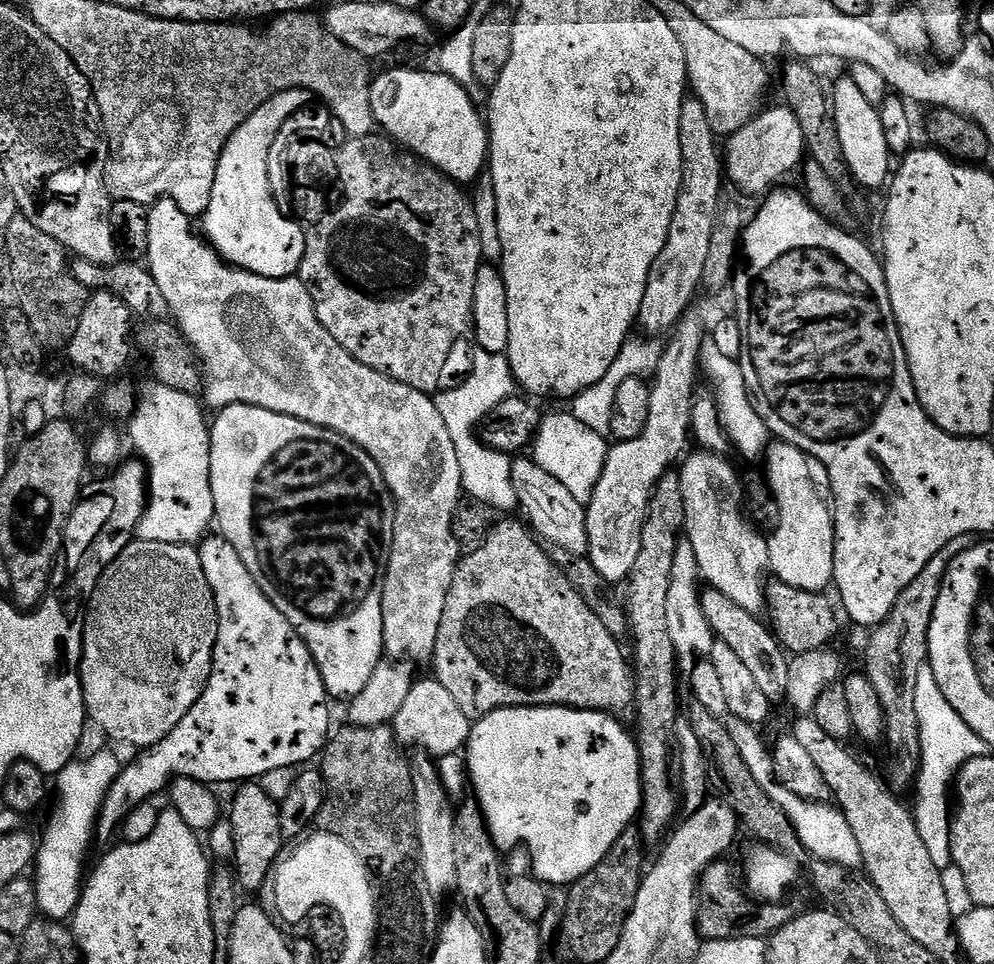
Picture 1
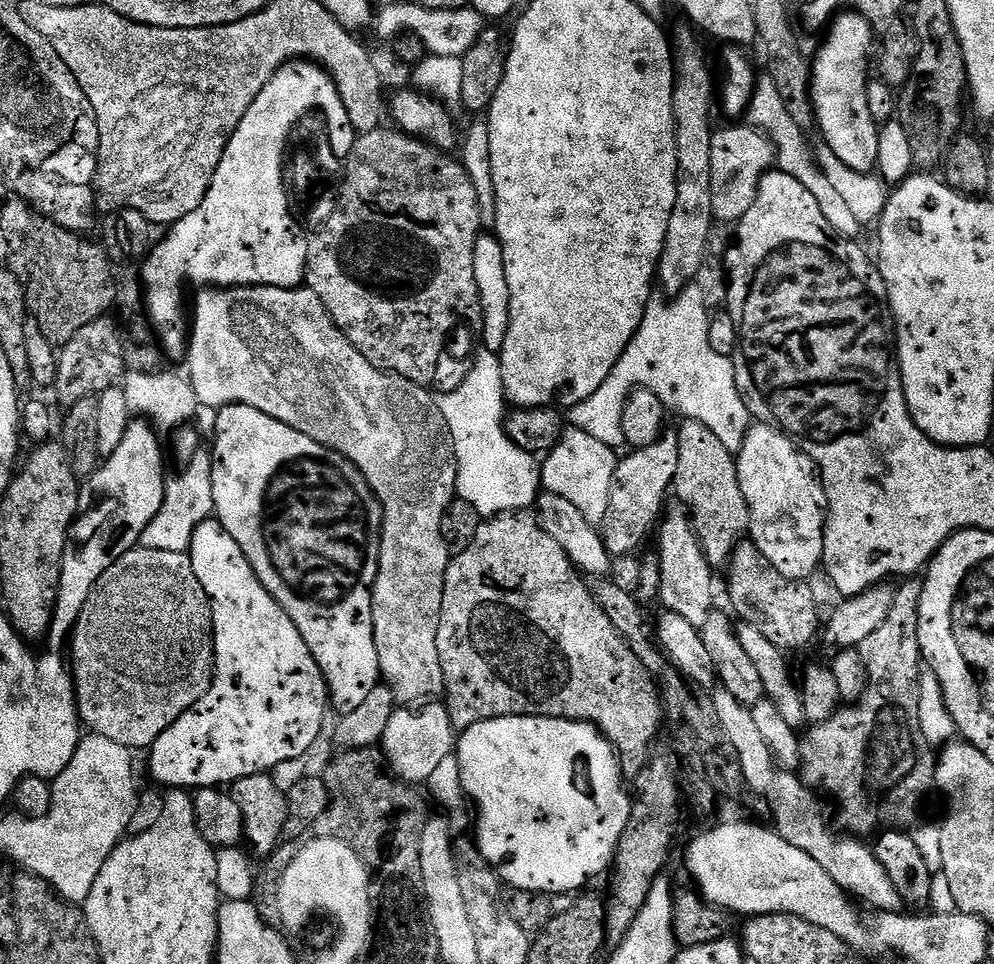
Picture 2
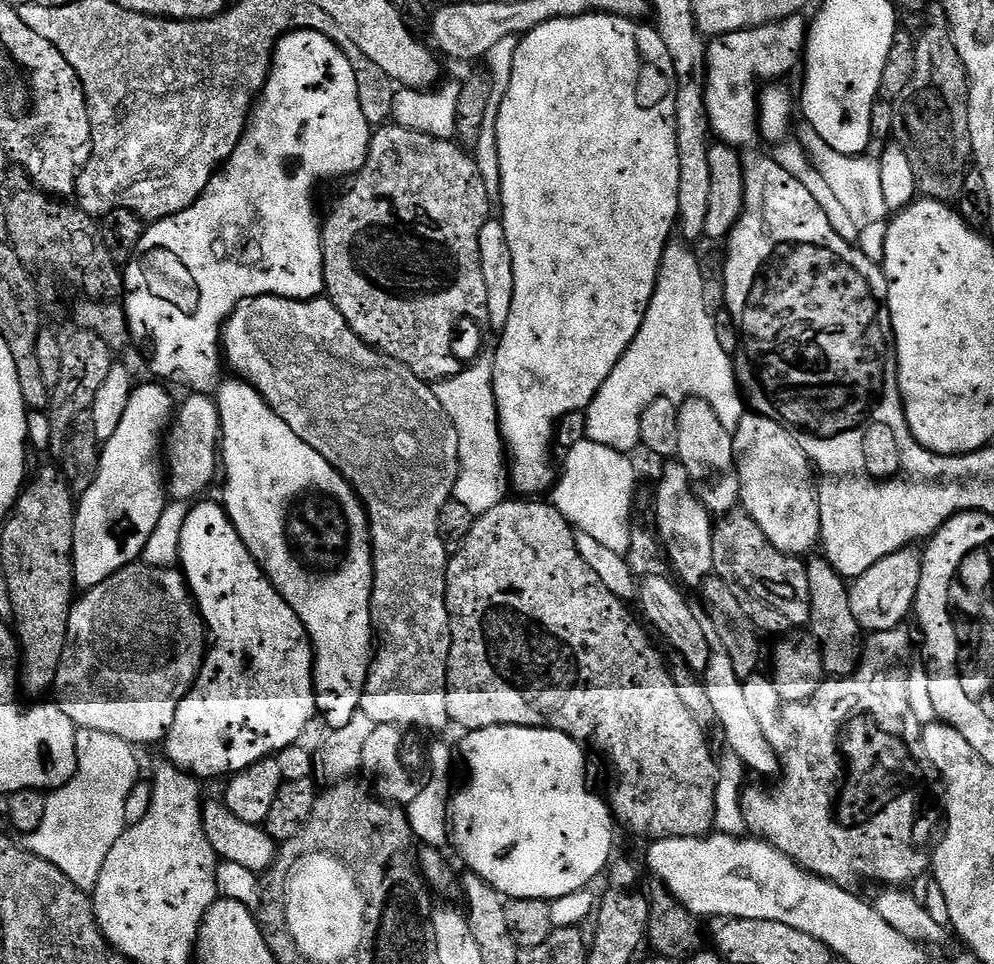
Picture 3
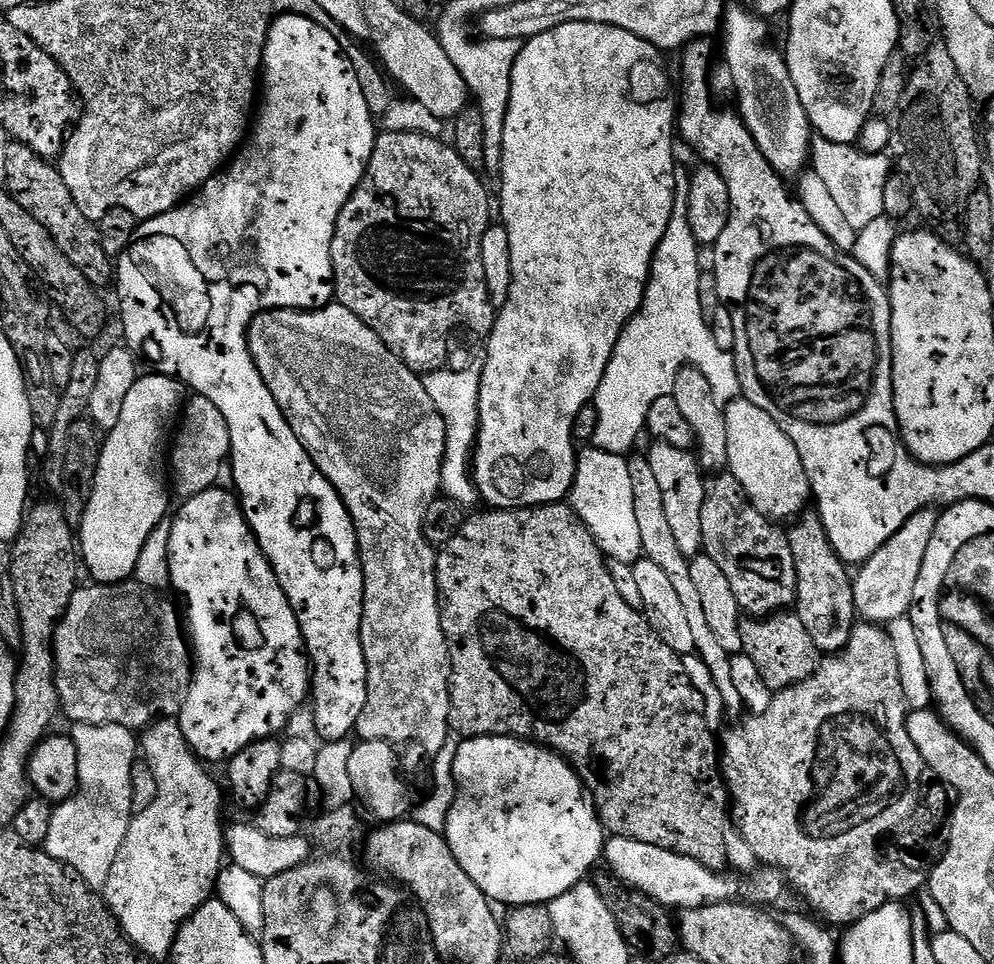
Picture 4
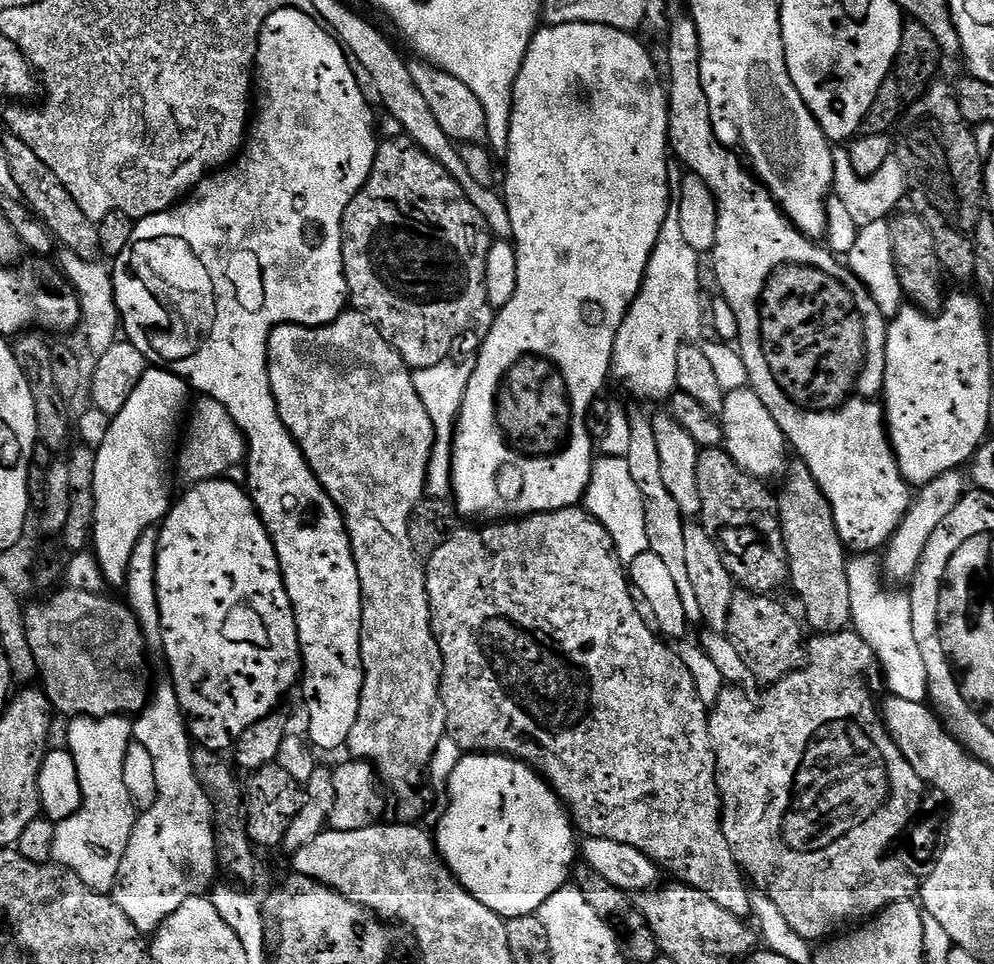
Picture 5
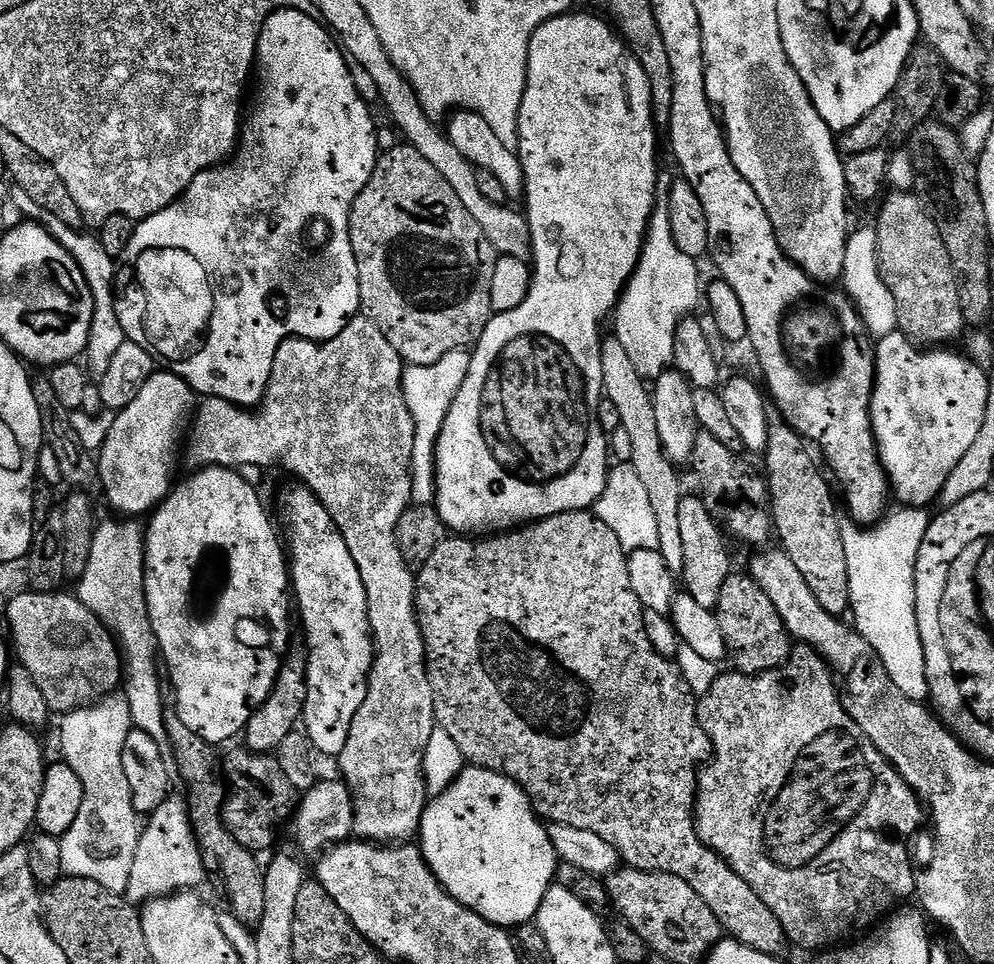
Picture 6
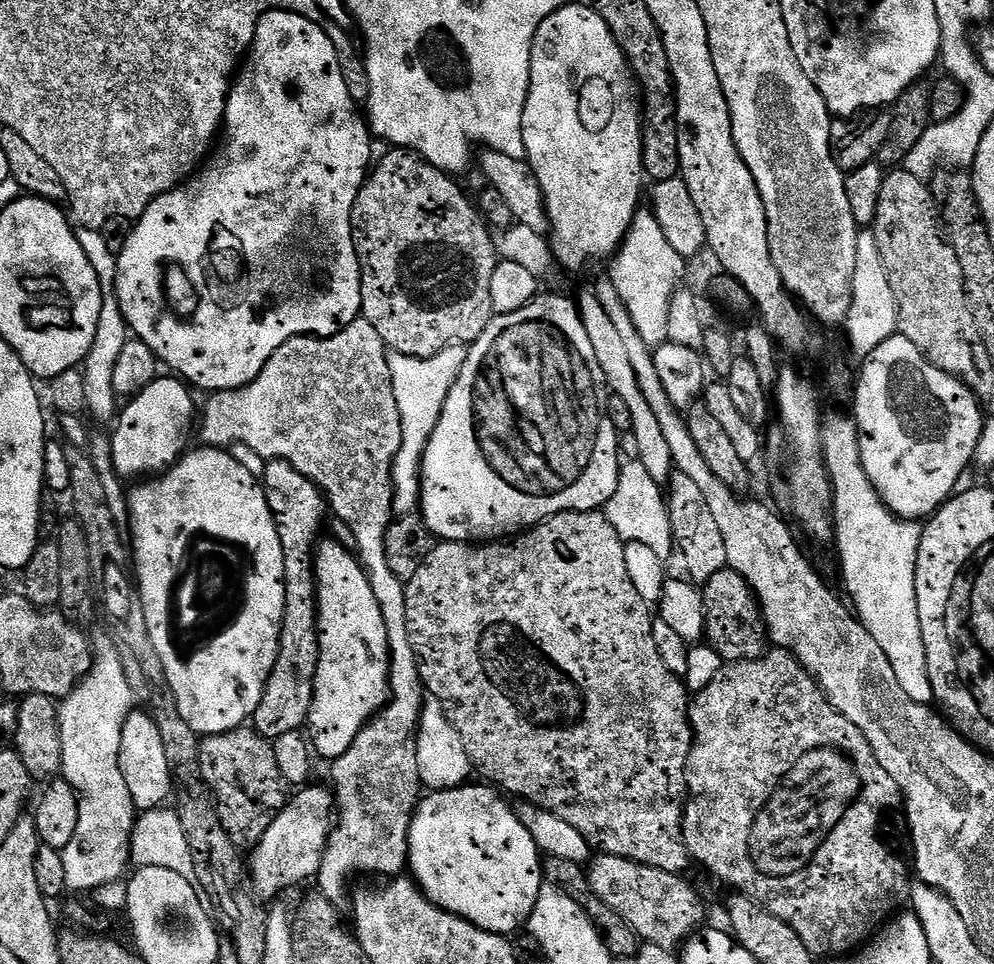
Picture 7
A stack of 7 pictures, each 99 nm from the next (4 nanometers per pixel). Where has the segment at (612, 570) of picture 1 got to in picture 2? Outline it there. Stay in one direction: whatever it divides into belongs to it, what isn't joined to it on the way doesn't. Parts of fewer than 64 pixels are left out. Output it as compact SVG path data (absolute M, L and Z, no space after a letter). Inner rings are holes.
M665 431L656 444L635 449L617 463L609 508L600 525L604 544L613 557L635 553L648 528L659 521L667 498L666 490L675 483L678 470L678 438L675 431Z

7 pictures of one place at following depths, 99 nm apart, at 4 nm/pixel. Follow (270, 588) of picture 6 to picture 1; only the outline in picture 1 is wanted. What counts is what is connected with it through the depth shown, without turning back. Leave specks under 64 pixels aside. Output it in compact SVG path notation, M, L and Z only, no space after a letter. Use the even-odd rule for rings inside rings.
M212 534L200 540L198 551L202 558L202 570L206 570L206 582L210 582L210 590L214 590L216 609L220 619L218 638L216 639L214 658L212 659L212 673L208 679L208 685L202 694L202 698L198 698L198 702L194 702L190 714L186 714L186 718L182 718L182 722L178 722L178 726L174 726L174 730L170 730L170 734L166 734L166 738L162 738L162 742L158 742L143 754L137 755L140 757L137 758L136 764L125 763L121 767L119 778L114 782L114 786L110 786L110 790L104 799L104 804L100 808L100 819L98 821L99 839L101 836L102 839L108 840L115 832L117 835L118 829L124 823L124 819L140 804L147 804L153 798L156 798L152 796L158 795L163 788L165 791L174 778L198 780L205 786L228 784L231 780L236 780L235 782L252 782L259 777L265 776L270 770L296 768L297 766L304 766L300 764L306 763L307 760L314 759L315 761L321 755L322 749L330 739L328 727L332 724L332 716L328 713L327 706L324 705L326 702L329 703L330 700L328 691L322 682L322 674L318 670L310 650L302 642L302 638L296 633L294 626L290 626L290 622L286 622L286 614L282 614L282 610L278 610L278 606L274 606L274 602L270 602L270 598L266 598L266 594L262 594L258 582L254 582L250 570L246 570L246 562L242 562L242 558L238 558L238 550L234 550L234 546L230 546L230 542L224 539L223 536Z

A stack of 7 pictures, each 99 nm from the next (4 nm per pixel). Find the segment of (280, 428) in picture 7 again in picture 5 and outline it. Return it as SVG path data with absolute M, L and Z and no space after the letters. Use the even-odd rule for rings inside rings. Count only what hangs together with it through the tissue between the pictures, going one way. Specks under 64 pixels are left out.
M345 310L334 322L329 324L322 324L315 328L308 328L304 324L283 324L278 326L270 334L268 339L268 373L270 374L270 386L272 387L272 393L274 394L274 402L278 406L278 414L282 418L282 422L286 426L286 430L294 438L294 442L302 450L302 454L306 458L306 462L310 466L312 473L318 478L318 482L326 490L326 494L330 494L330 498L338 506L338 510L344 516L344 525L348 531L348 537L350 538L350 546L352 547L352 553L354 554L354 562L358 566L358 582L360 583L360 589L362 590L362 634L360 635L360 657L362 658L362 670L364 671L364 685L362 686L362 698L360 699L360 705L358 706L358 718L354 722L354 730L350 730L350 738L346 745L347 751L352 751L351 754L357 761L367 761L375 769L379 783L385 788L388 787L392 791L392 796L396 799L396 816L395 819L400 822L416 822L419 821L420 816L420 804L416 801L416 788L412 785L412 775L416 771L423 769L427 765L428 761L432 759L434 750L438 748L438 742L444 737L448 731L446 726L446 710L444 709L444 703L440 697L440 675L444 669L444 663L442 662L442 656L440 654L440 647L438 642L434 638L432 633L432 623L430 622L430 606L428 605L428 595L426 594L426 564L422 559L421 553L416 551L416 547L410 542L410 518L414 514L414 510L418 506L418 502L425 499L426 493L424 486L426 484L426 474L428 473L428 462L432 457L432 450L434 448L434 442L436 441L436 435L434 434L434 422L430 422L430 414L426 414L426 406L422 406L422 398L418 398L418 390L414 390L414 382L412 381L413 369L408 367L407 362L401 358L397 352L390 346L390 342L386 342L386 338L382 338L382 334L378 334L378 330L375 326L369 322L366 317L360 312L355 310ZM200 398L197 401L196 405L195 403L191 405L190 415L187 417L186 427L178 444L180 457L177 460L175 457L174 460L175 467L176 464L180 467L180 476L188 486L201 484L204 480L219 480L226 469L243 465L246 460L244 436L222 406L222 402L214 402L207 398Z

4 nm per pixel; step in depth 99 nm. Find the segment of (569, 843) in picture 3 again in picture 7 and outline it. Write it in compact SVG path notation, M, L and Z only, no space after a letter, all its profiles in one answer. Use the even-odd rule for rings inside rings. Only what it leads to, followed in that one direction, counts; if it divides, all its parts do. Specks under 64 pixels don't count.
M465 782L458 788L432 790L421 799L418 807L415 809L412 818L412 829L408 835L408 863L410 865L410 872L428 900L434 902L442 910L446 910L455 916L460 916L463 920L468 920L474 926L478 926L487 932L511 937L513 935L512 932L517 931L516 933L519 933L522 926L527 925L530 914L534 910L534 902L538 902L538 894L542 887L542 853L534 842L534 838L530 838L530 830L526 830L526 826L522 826L517 809L515 807L511 808L507 804L509 801L495 787L489 786L484 782L472 783Z

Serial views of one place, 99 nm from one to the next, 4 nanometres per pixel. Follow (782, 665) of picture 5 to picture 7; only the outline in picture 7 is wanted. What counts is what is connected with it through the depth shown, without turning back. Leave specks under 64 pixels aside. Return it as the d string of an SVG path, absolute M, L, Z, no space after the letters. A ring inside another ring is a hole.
M723 568L718 570L718 574L714 574L714 578L710 578L702 585L702 591L704 593L704 613L706 614L704 635L710 647L720 655L721 661L756 660L759 656L763 656L770 644L768 630L764 627L764 616L760 613L760 603L753 596L752 588L746 582L746 578L742 578L742 574L738 574L733 568Z

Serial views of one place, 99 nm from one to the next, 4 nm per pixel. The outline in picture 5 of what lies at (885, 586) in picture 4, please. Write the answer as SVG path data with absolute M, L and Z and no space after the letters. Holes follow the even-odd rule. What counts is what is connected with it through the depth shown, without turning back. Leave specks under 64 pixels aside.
M956 469L932 479L913 495L907 514L896 528L896 533L888 541L886 551L883 553L885 556L882 556L882 564L887 575L889 572L896 580L911 581L916 574L916 567L920 565L922 554L926 550L926 542L930 542L934 530L938 530L938 526L942 526L942 522L946 522L946 517L958 506L958 502L967 491L967 475L961 469Z

